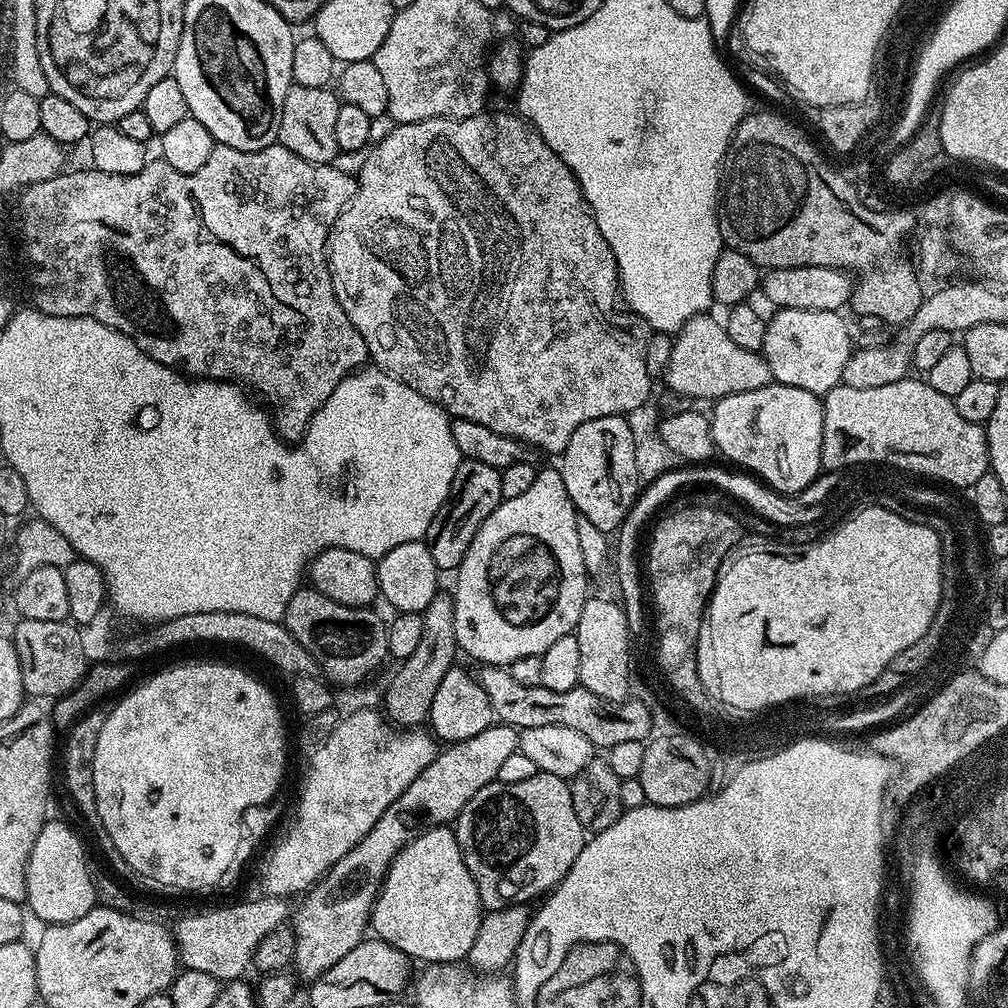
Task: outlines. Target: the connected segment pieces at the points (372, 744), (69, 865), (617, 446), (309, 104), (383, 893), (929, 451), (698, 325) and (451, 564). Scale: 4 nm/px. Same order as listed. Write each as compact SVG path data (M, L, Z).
M360 708L357 712L352 712L343 717L340 725L334 730L334 734L330 734L330 738L326 738L311 753L312 761L308 764L308 777L304 780L304 789L300 792L300 805L296 808L296 817L292 820L292 825L288 828L288 833L281 838L276 844L276 849L268 856L268 861L264 864L264 889L263 891L270 896L278 896L281 898L292 898L295 892L304 894L311 889L312 885L338 862L338 858L342 858L353 846L362 838L366 838L366 834L370 834L370 830L374 826L374 822L378 822L378 818L382 818L382 814L390 805L396 801L402 794L402 790L406 790L406 786L410 786L410 782L414 782L414 778L418 778L418 774L422 770L426 770L426 766L430 766L430 762L434 762L438 751L438 741L431 731L425 730L401 730L399 727L393 726L386 719L383 711L375 712L372 708Z
M55 818L49 819L34 842L34 850L30 850L26 866L27 911L44 920L45 925L65 924L74 922L74 918L82 918L82 914L97 907L91 872L79 834L70 825Z
M622 416L594 418L594 422L582 422L559 457L558 467L562 482L566 482L566 494L579 515L590 518L598 530L612 534L627 518L642 485L635 462L635 436L627 419Z
M293 84L282 102L282 122L278 126L278 142L286 146L298 158L306 158L311 164L331 164L341 155L336 137L336 120L341 106L339 95L331 87L315 88Z
M428 826L408 841L408 845L388 867L384 884L376 895L376 905L372 908L370 928L379 939L402 950L402 954L413 961L424 964L454 964L463 961L470 954L470 946L474 946L474 938L478 938L481 915L478 886L470 870L466 870L455 831L448 826Z
M912 379L874 386L871 390L857 390L841 382L829 392L823 393L821 465L833 470L836 466L847 466L848 460L897 460L900 466L921 468L924 474L931 476L944 476L944 481L953 489L971 490L974 482L978 482L978 478L990 470L985 425L966 422L966 418L958 414L955 399L938 394L938 390L934 390L927 379Z
M712 314L695 316L681 326L673 339L673 353L666 373L667 387L678 394L686 394L698 402L715 402L723 396L758 390L773 383L768 361L760 352L742 350L726 334L723 323Z
M461 459L458 474L454 474L454 482L450 486L450 494L438 510L438 514L434 514L434 522L430 522L430 530L426 537L430 555L441 573L448 574L460 567L470 542L474 542L474 534L478 534L482 522L490 518L490 514L499 506L501 499L500 469L486 466L486 462Z

